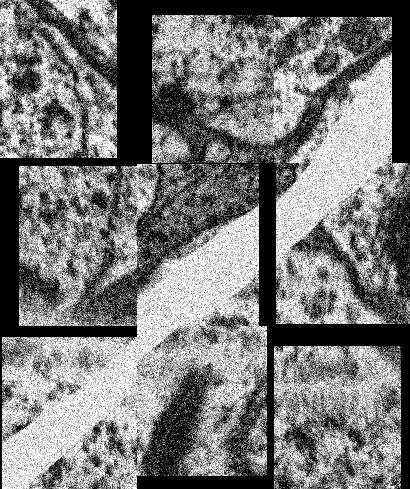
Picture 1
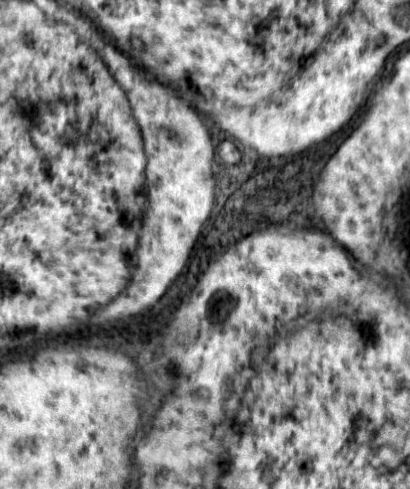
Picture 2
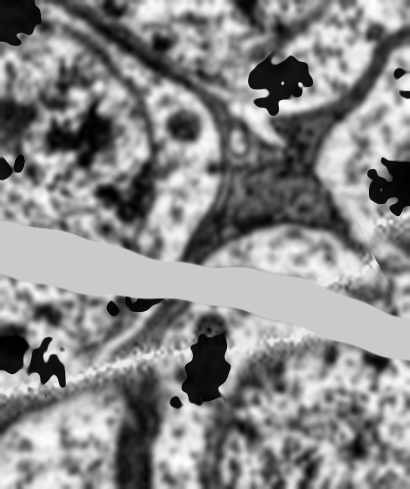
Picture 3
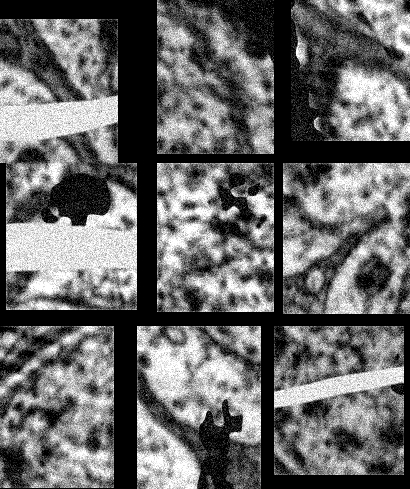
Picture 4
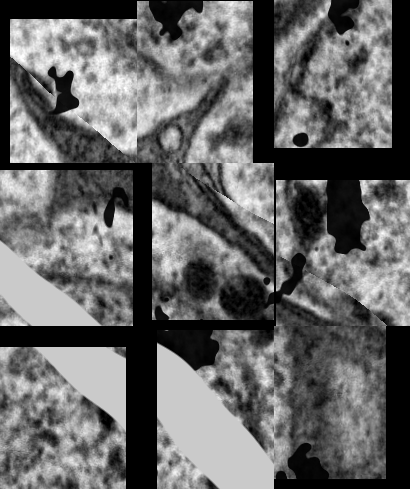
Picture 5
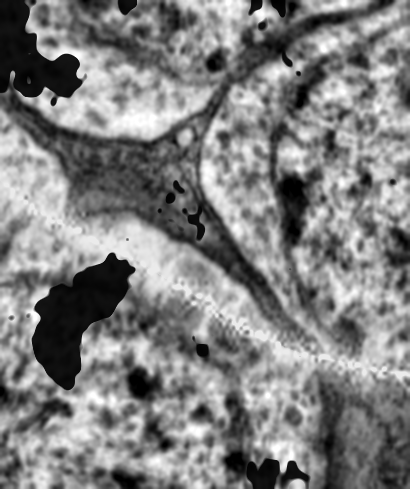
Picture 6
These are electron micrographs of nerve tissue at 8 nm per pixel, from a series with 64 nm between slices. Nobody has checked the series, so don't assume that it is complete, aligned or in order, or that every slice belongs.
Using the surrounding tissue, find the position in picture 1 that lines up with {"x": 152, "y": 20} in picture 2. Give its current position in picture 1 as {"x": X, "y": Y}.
{"x": 110, "y": 6}

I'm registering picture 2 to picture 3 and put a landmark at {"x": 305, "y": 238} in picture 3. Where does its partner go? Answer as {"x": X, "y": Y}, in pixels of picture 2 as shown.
{"x": 300, "y": 239}

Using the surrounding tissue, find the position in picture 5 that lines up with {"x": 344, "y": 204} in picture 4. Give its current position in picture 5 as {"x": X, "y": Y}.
{"x": 203, "y": 65}

